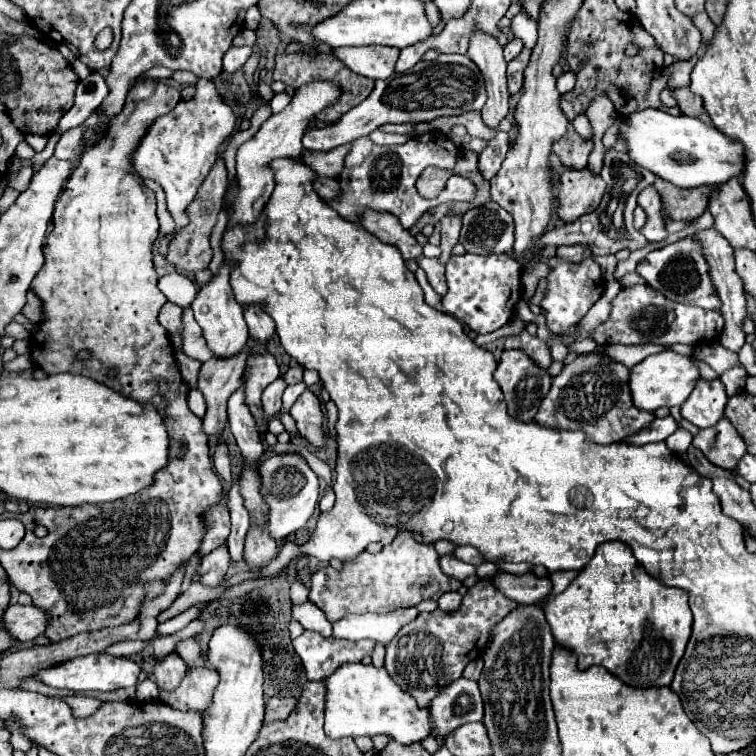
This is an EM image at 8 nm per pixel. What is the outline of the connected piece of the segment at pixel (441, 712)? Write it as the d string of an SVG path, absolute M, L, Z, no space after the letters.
M458 678L454 684L442 690L430 704L430 722L434 724L434 736L444 738L464 722L480 722L484 706L478 684L468 678Z

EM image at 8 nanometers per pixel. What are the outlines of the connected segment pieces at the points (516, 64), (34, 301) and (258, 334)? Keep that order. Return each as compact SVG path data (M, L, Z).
M524 48L520 56L516 56L512 62L508 62L508 90L510 94L520 92L522 88L522 68L526 66L526 60L530 58L530 50Z
M28 292L28 298L26 298L26 306L22 308L22 314L28 318L28 322L32 322L32 324L38 324L40 320L42 320L42 304L40 304L40 300L32 294L32 292Z
M250 306L244 310L244 318L248 324L248 332L250 338L258 344L266 344L274 332L276 332L276 324L274 320L270 320L270 316L260 308L260 306Z

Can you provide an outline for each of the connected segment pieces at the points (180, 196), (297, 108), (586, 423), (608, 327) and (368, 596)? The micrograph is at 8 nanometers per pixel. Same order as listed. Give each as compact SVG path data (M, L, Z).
M198 80L196 84L196 94L192 100L182 100L178 106L174 106L168 114L160 116L158 120L154 120L146 134L142 136L142 140L138 142L138 146L134 148L132 156L130 156L130 164L132 164L132 170L142 176L142 178L152 178L156 180L164 192L166 192L166 200L168 200L168 206L170 206L170 212L176 220L176 230L186 226L186 206L194 200L200 184L204 182L204 178L208 176L208 172L212 170L216 158L218 158L218 146L224 144L224 140L232 134L234 126L238 122L238 116L236 112L224 102L224 98L218 94L216 86L212 80Z
M316 80L310 84L304 84L302 88L296 90L296 94L292 96L290 104L278 112L272 114L258 130L258 134L244 142L238 148L236 154L236 178L238 178L238 186L240 186L240 194L234 202L234 212L232 212L232 224L238 222L254 222L264 206L264 202L270 198L270 192L274 190L274 174L268 168L268 162L274 158L298 158L302 154L302 134L306 132L308 124L314 120L316 114L320 114L324 108L332 106L338 98L342 96L342 90L338 84L332 84L328 80Z
M578 356L572 364L552 378L552 388L542 400L542 406L534 418L536 424L546 428L574 428L586 434L588 442L610 444L620 442L626 436L642 430L654 420L652 412L634 408L628 390L630 368L604 358L604 356Z
M642 284L642 286L620 290L620 294L612 302L610 318L594 330L592 338L600 346L602 344L644 344L644 342L654 342L662 346L674 346L674 344L698 346L698 344L716 342L722 332L722 326L724 326L724 320L720 312L678 304L666 298L656 288Z
M400 532L392 544L378 554L362 552L356 560L346 562L342 570L330 566L314 572L310 582L310 602L324 610L330 622L344 614L390 612L394 608L410 608L422 600L438 600L442 592L458 590L462 582L446 576L438 566L438 552L432 544L422 544L412 532Z

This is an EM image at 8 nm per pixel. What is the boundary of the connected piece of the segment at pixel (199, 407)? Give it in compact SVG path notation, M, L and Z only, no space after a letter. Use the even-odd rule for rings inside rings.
M192 390L190 392L190 396L188 396L188 406L190 406L190 410L196 414L196 416L204 416L204 412L206 412L206 402L204 402L204 396L202 396L202 392L200 390Z

